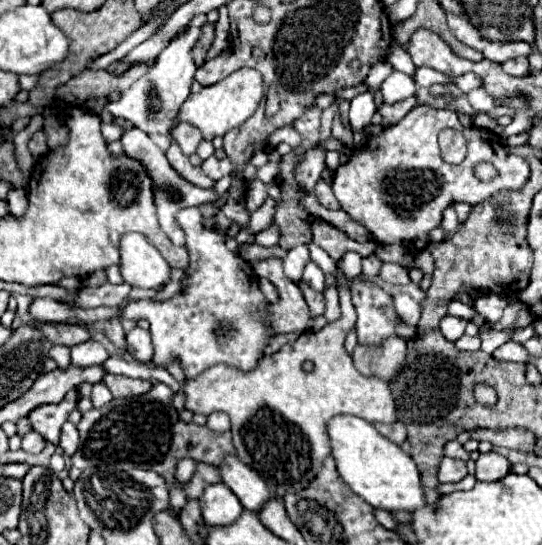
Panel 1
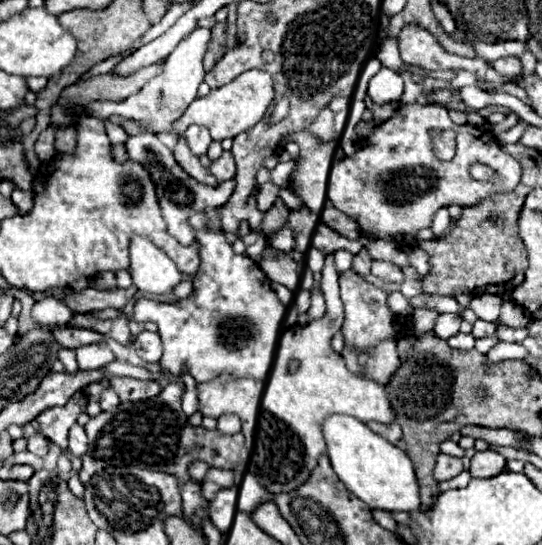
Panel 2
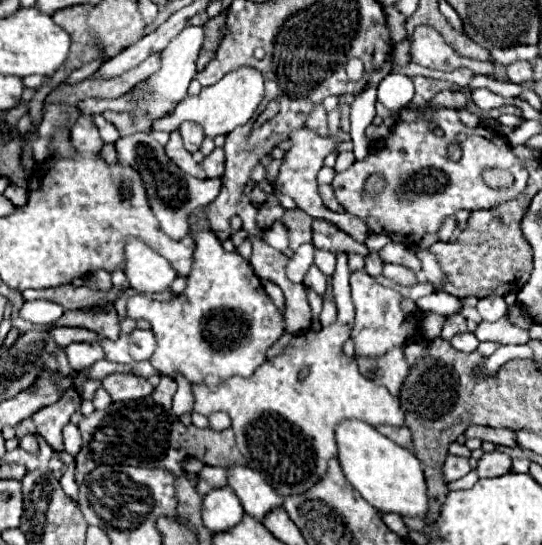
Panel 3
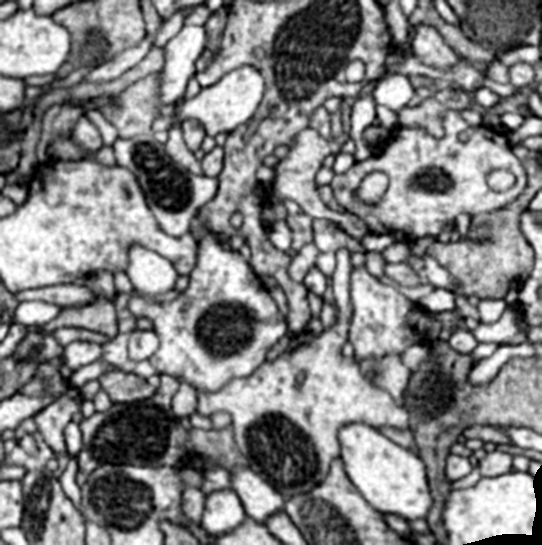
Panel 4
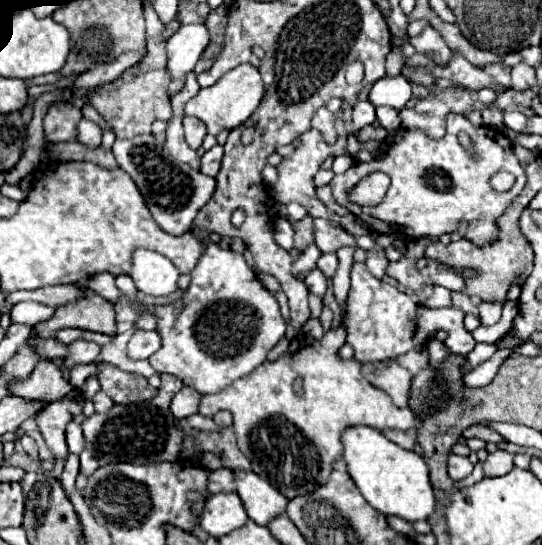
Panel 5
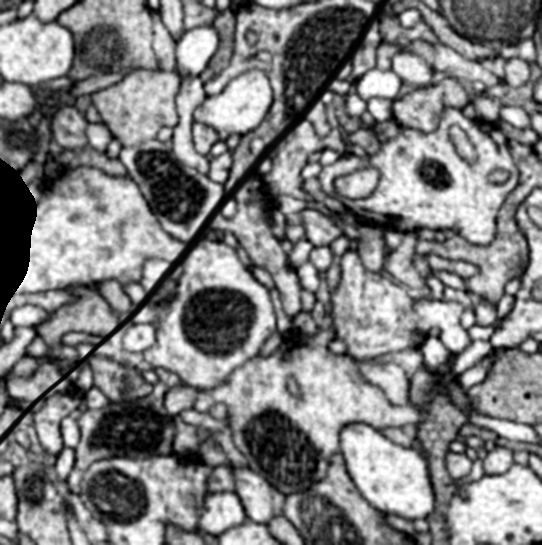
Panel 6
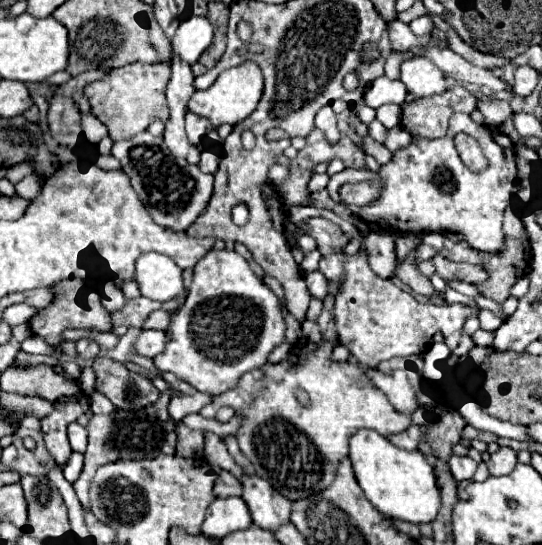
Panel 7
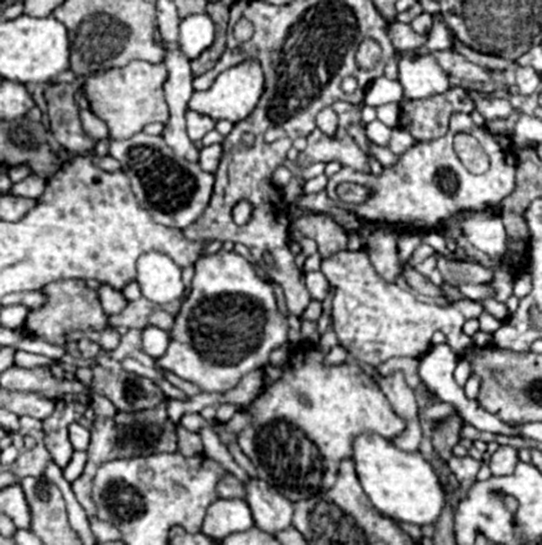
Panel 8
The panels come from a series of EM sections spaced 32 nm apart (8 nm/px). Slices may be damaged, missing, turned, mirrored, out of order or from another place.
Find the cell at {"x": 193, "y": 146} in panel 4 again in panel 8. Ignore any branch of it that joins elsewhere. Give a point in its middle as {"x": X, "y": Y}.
{"x": 198, "y": 126}

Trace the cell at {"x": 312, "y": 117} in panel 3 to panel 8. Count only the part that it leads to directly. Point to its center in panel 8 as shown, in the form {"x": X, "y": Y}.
{"x": 328, "y": 118}

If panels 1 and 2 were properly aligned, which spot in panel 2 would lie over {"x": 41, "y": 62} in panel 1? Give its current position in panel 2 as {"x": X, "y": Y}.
{"x": 47, "y": 64}

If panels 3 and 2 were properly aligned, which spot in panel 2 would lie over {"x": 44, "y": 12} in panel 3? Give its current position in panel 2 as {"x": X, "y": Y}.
{"x": 50, "y": 14}

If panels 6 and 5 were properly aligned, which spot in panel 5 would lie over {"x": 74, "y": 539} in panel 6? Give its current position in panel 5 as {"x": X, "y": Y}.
{"x": 80, "y": 544}

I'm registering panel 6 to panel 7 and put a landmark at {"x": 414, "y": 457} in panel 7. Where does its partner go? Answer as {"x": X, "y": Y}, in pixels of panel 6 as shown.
{"x": 410, "y": 454}

